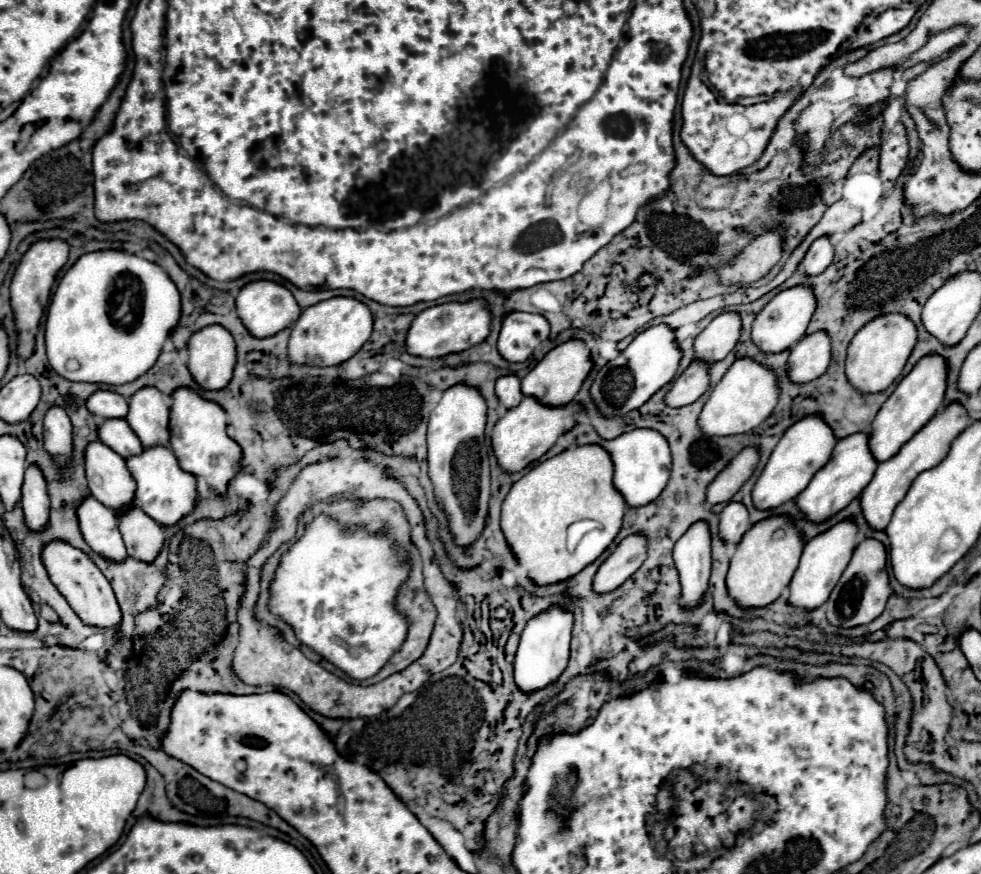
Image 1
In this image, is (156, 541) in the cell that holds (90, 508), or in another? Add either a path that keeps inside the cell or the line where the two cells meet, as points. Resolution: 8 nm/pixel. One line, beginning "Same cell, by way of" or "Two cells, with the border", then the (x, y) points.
Two cells, with the border (117, 513), (119, 520), (119, 529), (122, 533), (122, 538), (129, 557)

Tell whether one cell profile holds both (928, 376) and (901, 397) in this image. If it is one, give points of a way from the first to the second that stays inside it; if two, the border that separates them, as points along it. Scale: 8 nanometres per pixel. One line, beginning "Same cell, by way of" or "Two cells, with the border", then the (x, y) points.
Same cell, by way of (919, 394)

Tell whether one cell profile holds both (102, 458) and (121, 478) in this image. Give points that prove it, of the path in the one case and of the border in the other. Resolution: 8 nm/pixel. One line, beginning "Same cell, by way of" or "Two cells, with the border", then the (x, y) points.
Same cell, by way of (114, 468)

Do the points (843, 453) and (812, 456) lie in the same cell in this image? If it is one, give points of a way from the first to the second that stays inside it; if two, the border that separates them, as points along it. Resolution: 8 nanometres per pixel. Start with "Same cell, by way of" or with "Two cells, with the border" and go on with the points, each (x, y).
Two cells, with the border (794, 500), (808, 486), (812, 476), (828, 463), (832, 450), (838, 440)

